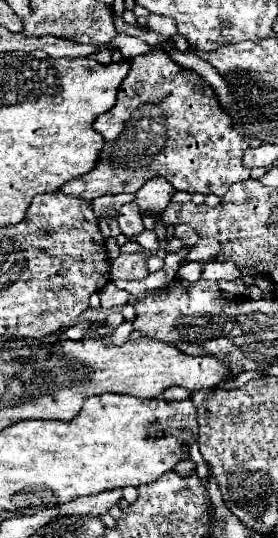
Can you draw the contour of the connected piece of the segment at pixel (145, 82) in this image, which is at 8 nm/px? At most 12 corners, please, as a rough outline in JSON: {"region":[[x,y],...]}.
{"region":[[162,48],[132,58],[94,128],[94,200],[152,178],[224,196],[248,144]]}

